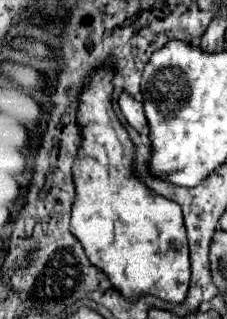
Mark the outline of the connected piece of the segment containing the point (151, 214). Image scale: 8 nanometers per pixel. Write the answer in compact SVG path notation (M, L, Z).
M110 66L98 70L82 94L78 122L84 128L82 148L74 162L76 200L70 230L80 238L90 262L104 270L126 298L154 294L168 302L182 302L190 284L188 240L182 210L176 202L152 194L132 176L134 148L126 128L112 110Z

